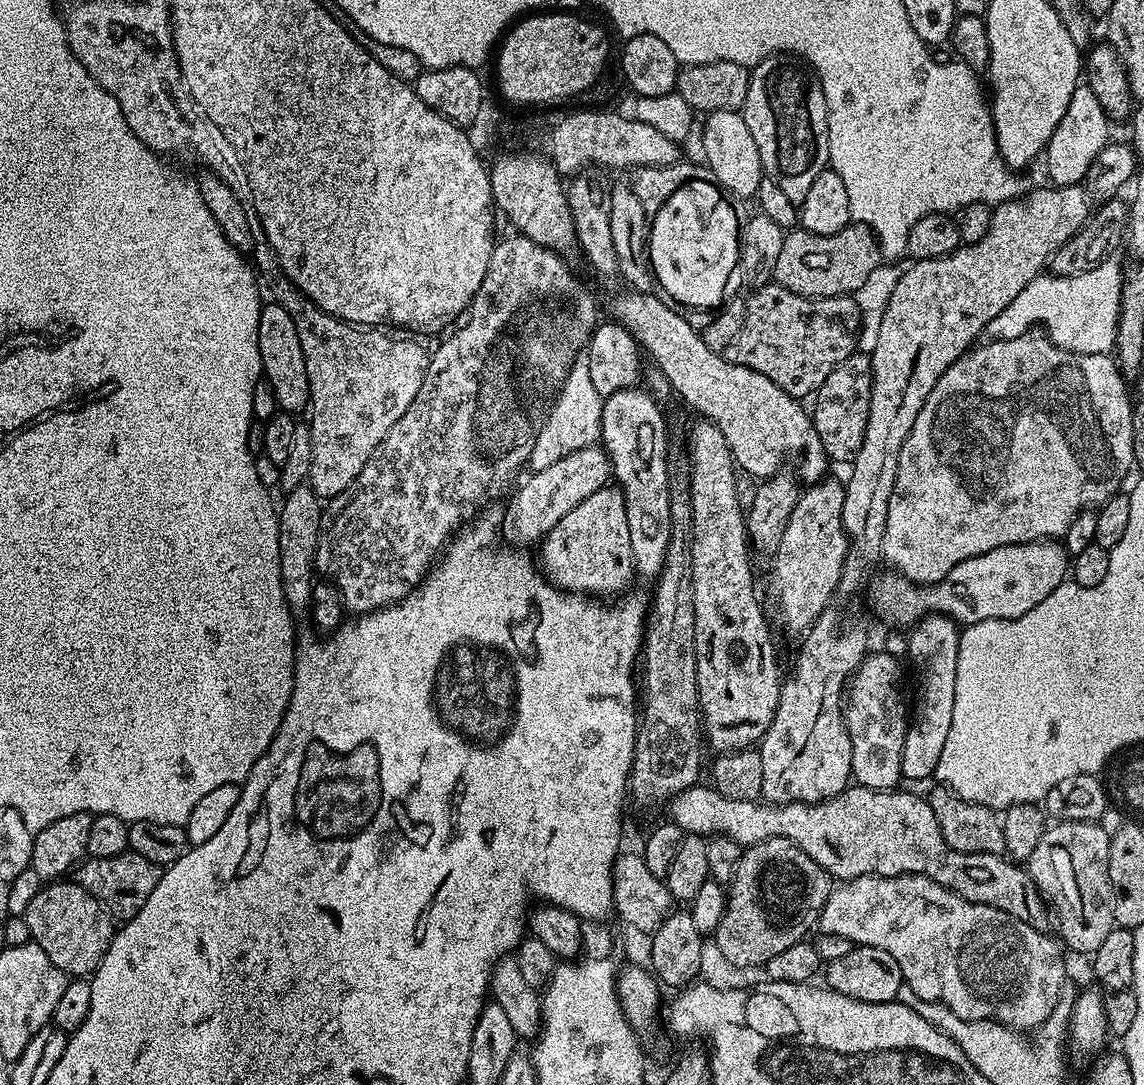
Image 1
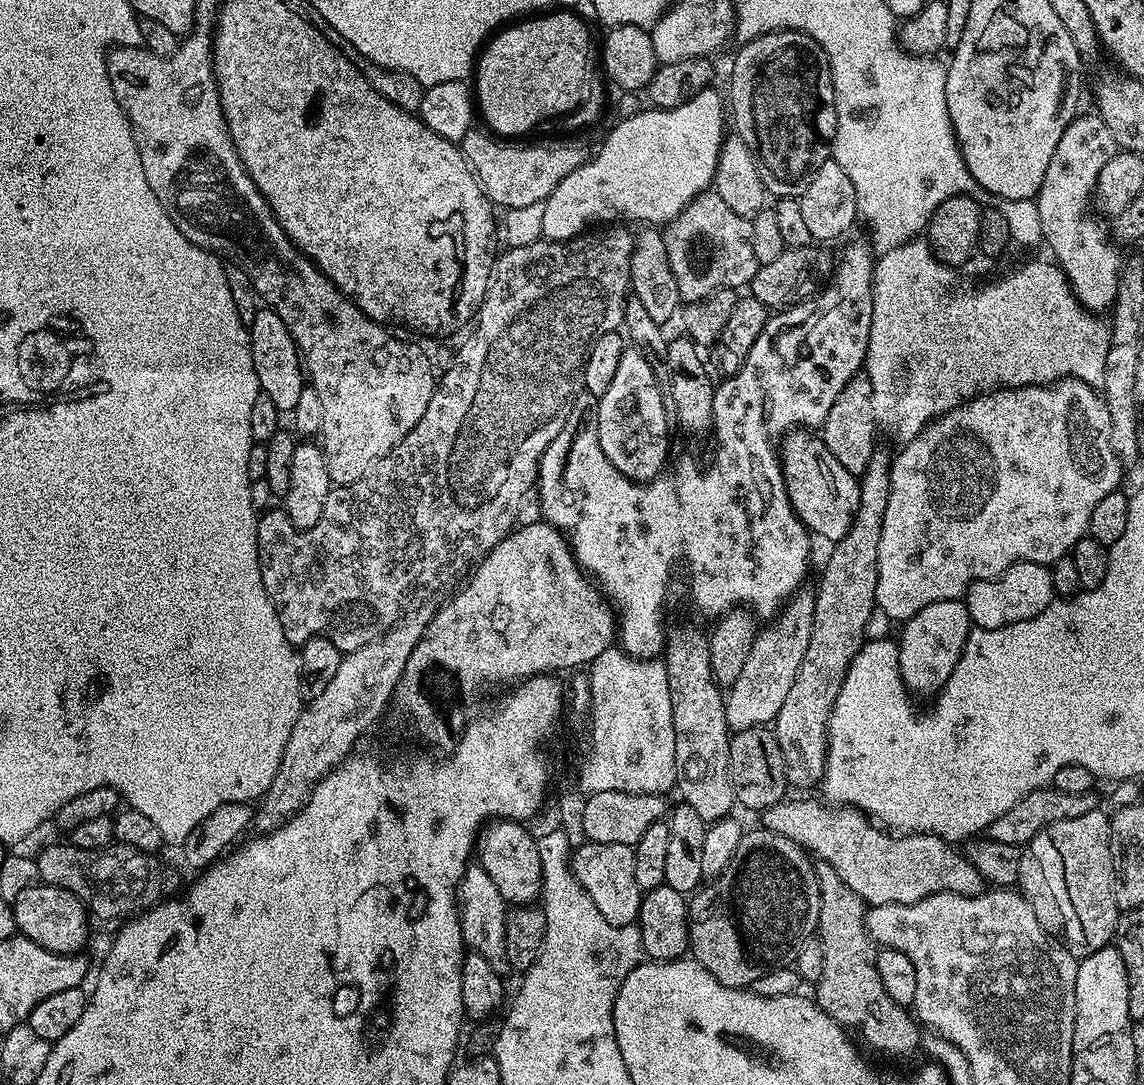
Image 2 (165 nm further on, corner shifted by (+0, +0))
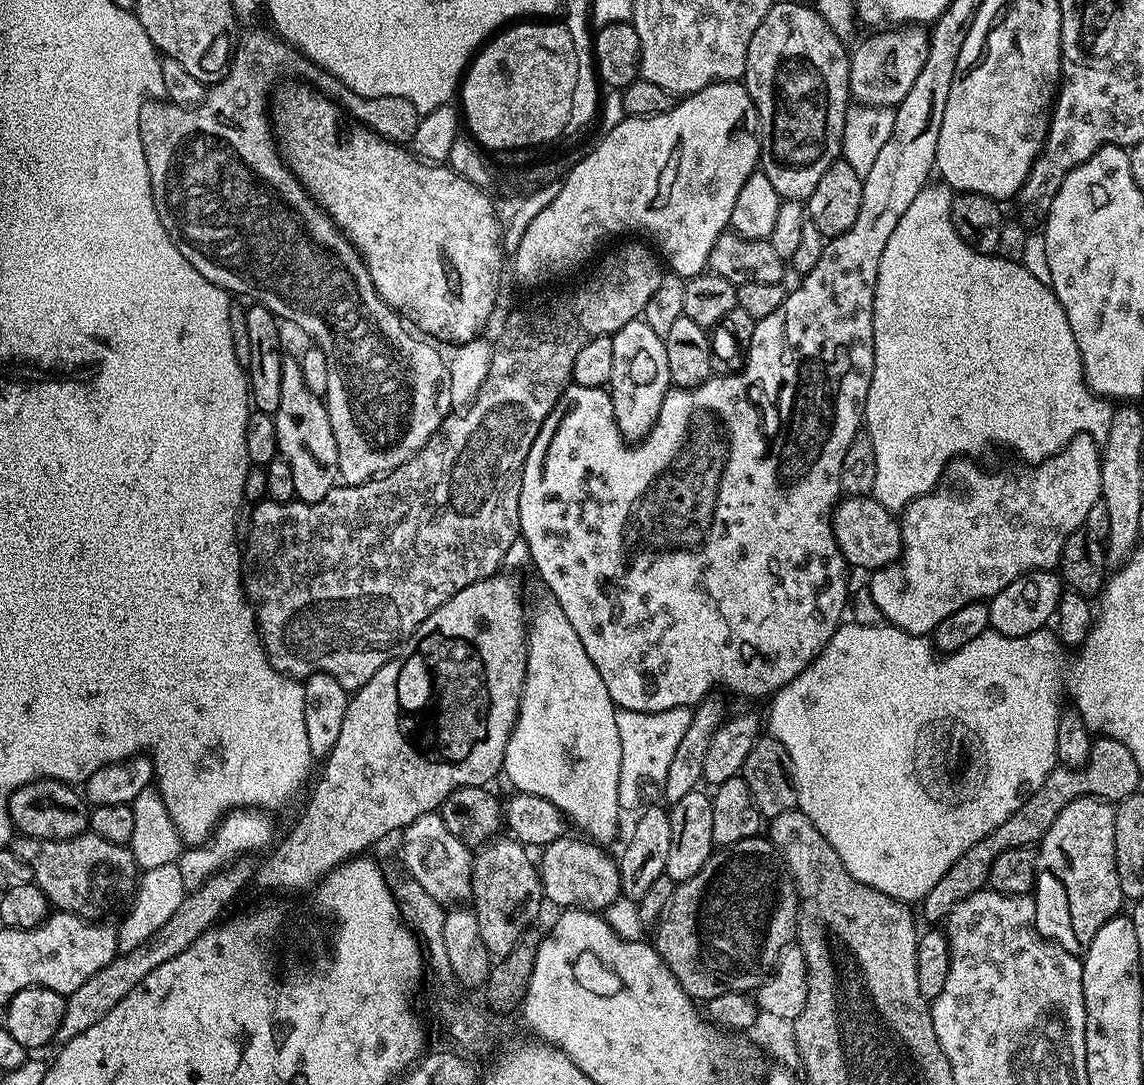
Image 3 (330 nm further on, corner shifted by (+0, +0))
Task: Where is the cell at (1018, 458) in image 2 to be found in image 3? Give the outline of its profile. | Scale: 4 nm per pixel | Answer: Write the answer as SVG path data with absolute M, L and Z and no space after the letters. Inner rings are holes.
M1076 436L1058 454L1054 454L1049 460L1035 466L1020 466L1017 472L987 472L984 468L979 468L977 461L972 458L961 458L953 460L948 465L948 469L940 477L939 484L932 492L927 492L925 496L919 496L914 502L910 502L899 517L900 533L904 550L899 560L895 564L888 564L884 568L877 568L871 573L872 581L868 584L868 592L872 595L872 604L881 612L883 619L891 624L893 628L901 628L915 636L928 636L935 633L936 628L954 610L962 610L962 606L967 604L979 604L987 602L992 597L997 596L1010 582L1014 582L1019 576L1024 576L1027 572L1043 572L1052 570L1059 565L1060 555L1066 546L1066 538L1070 534L1081 531L1086 522L1086 514L1095 504L1101 503L1100 491L1102 490L1102 466L1100 458L1102 455L1101 445L1092 436Z

